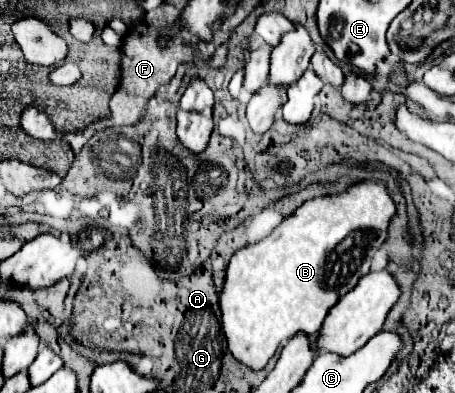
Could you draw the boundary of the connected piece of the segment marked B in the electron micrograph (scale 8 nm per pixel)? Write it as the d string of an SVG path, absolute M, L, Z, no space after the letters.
M382 180L352 182L344 192L326 194L306 200L294 214L290 214L270 236L234 252L226 284L220 296L222 326L234 358L252 370L260 370L278 350L284 338L296 332L318 332L330 308L354 288L354 284L370 272L370 264L378 248L388 238L390 220L396 214L396 204Z

